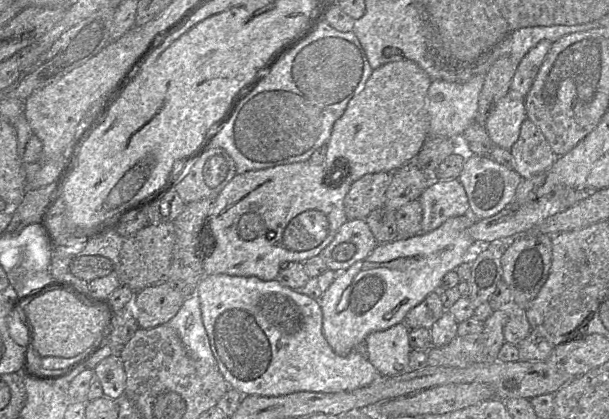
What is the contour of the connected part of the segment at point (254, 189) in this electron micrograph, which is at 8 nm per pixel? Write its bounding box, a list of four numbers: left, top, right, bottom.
[203,161,354,281]

